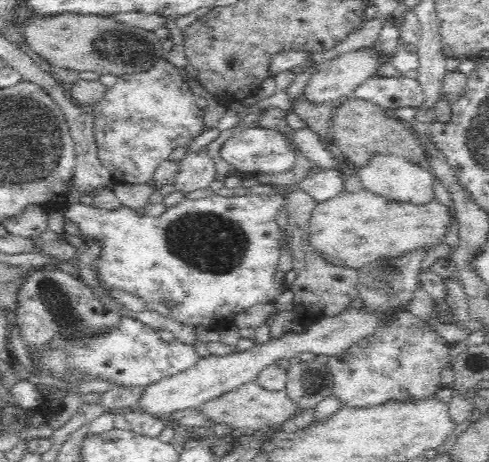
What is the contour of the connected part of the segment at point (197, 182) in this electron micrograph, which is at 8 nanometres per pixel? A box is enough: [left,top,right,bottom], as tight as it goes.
[174,146,218,193]

